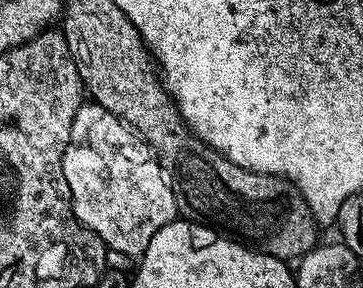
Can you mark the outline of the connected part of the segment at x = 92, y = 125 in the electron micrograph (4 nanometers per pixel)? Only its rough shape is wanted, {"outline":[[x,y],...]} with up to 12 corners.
{"outline":[[100,103],[63,154],[75,218],[142,256],[177,218],[150,145]]}

